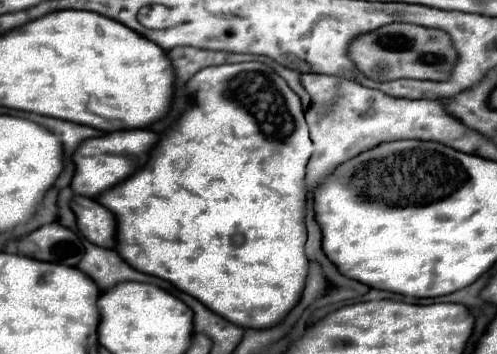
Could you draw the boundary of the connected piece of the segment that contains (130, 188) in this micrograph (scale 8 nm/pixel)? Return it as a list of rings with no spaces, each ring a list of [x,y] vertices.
[[[223,63],[203,67],[187,83],[193,105],[165,131],[147,165],[97,201],[117,219],[115,251],[131,267],[175,283],[217,315],[245,329],[277,325],[301,299],[307,277],[305,257],[305,165],[313,153],[301,99],[269,65]]]

